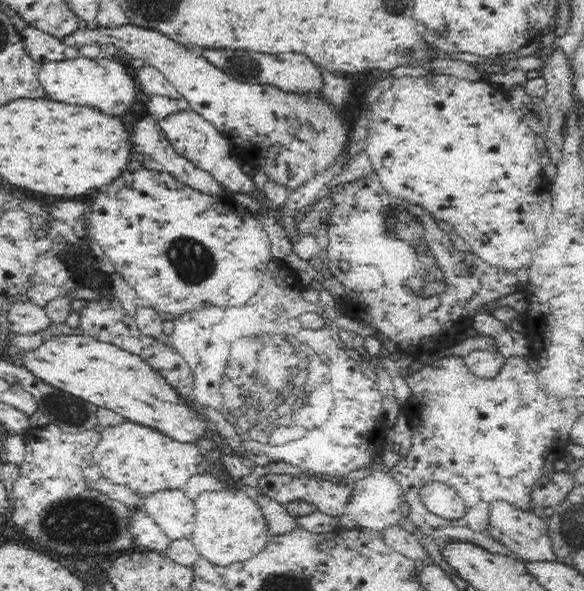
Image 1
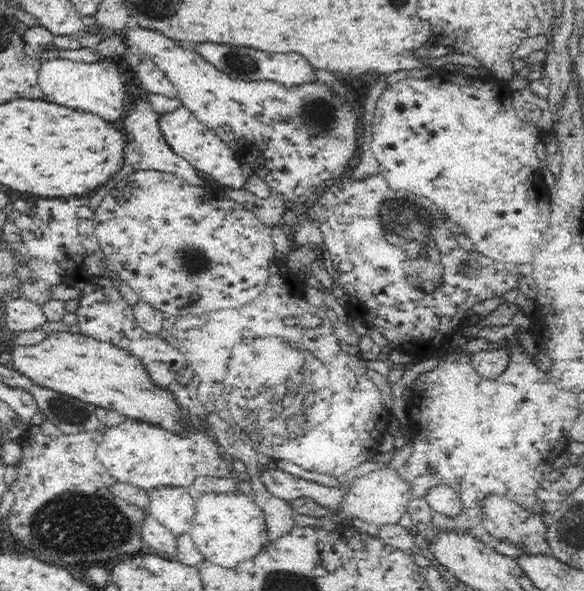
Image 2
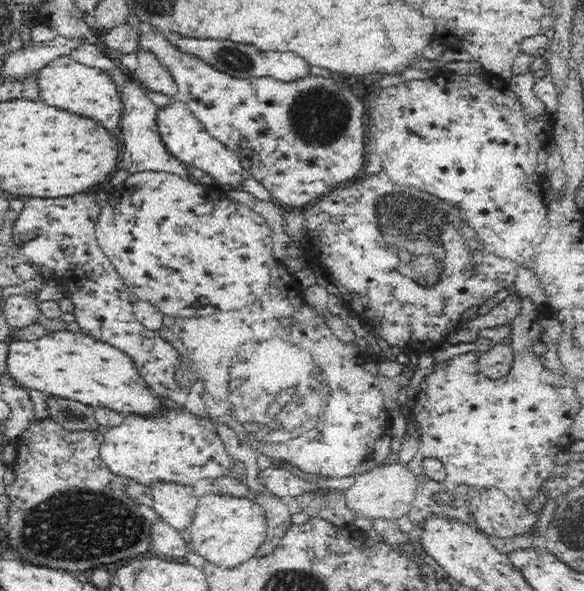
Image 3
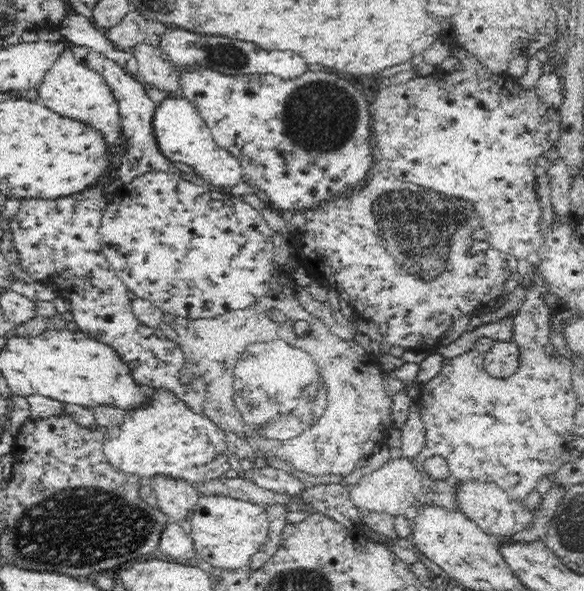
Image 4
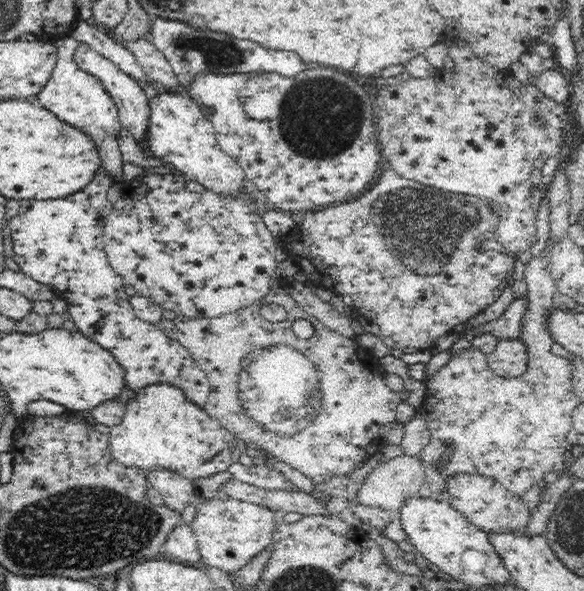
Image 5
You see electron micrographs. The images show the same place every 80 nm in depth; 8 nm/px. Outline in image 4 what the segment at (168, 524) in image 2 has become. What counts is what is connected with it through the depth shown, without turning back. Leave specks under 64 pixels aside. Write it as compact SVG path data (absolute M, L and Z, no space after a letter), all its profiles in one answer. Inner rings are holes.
M154 478L146 484L157 496L157 508L169 522L181 524L187 519L199 501L200 493L195 485L174 478Z

